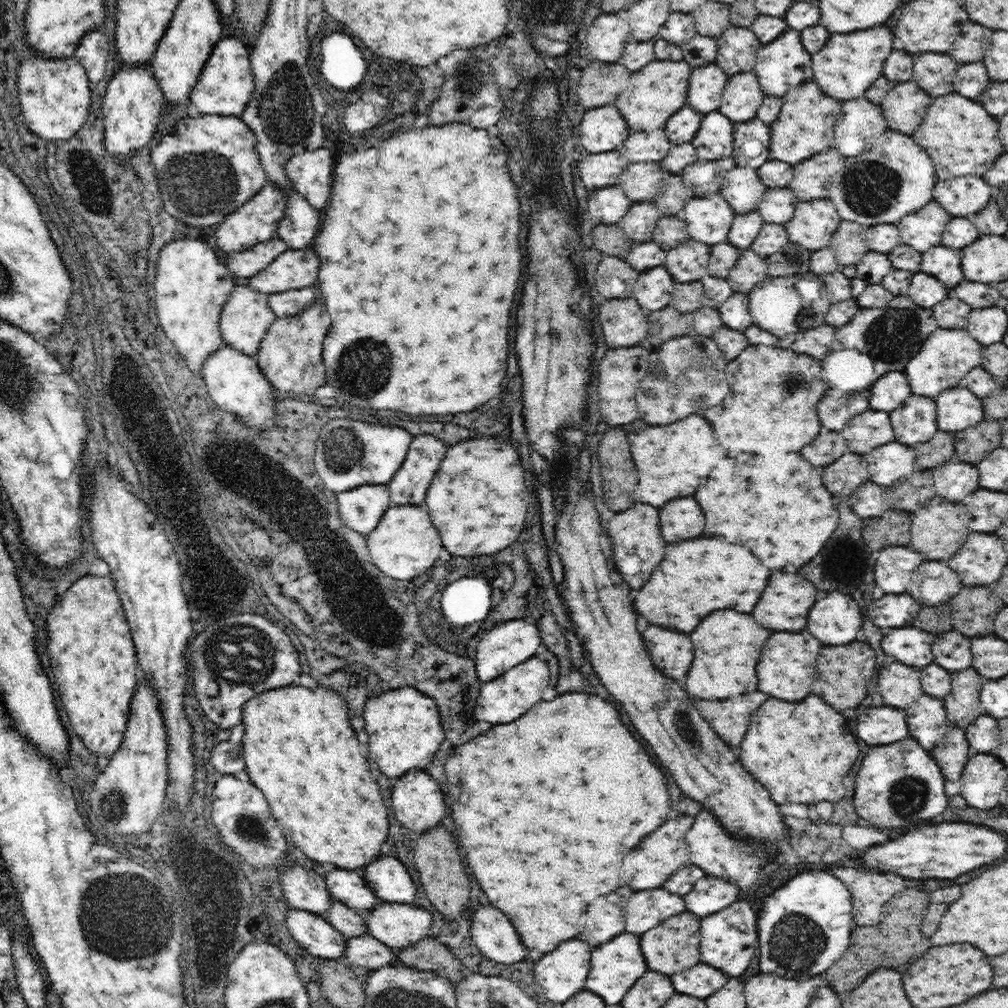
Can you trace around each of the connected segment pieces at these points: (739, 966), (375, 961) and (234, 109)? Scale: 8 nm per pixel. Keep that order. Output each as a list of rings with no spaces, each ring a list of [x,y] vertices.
[[[744,900],[733,902],[724,910],[703,918],[702,928],[700,928],[702,962],[720,968],[724,974],[730,976],[744,974],[744,970],[750,966],[750,960],[756,950],[756,942],[759,940],[756,922],[756,912]]]
[[[367,933],[364,936],[348,937],[344,956],[356,970],[368,972],[399,963],[396,952],[397,949],[386,946]]]
[[[224,38],[214,46],[210,58],[206,60],[198,86],[190,94],[192,104],[201,114],[236,115],[241,116],[254,92],[253,72],[250,72],[249,60],[251,46],[236,38]]]

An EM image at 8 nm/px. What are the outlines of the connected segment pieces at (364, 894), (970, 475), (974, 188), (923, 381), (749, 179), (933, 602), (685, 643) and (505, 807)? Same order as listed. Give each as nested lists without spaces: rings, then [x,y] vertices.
[[[336,867],[324,875],[324,880],[334,900],[343,902],[364,917],[370,910],[374,910],[374,906],[379,902],[364,877],[354,870]]]
[[[953,459],[935,466],[931,471],[935,494],[944,496],[950,502],[962,503],[970,492],[980,487],[977,465]]]
[[[954,178],[938,182],[934,198],[953,217],[973,217],[988,204],[995,190],[983,178]]]
[[[940,328],[924,340],[924,346],[914,358],[906,365],[904,372],[907,374],[911,392],[922,396],[936,398],[942,391],[960,386],[961,380],[972,368],[980,366],[984,346],[969,335],[966,328]]]
[[[735,166],[722,180],[721,195],[735,213],[747,213],[758,208],[766,190],[757,170]]]
[[[925,561],[913,572],[912,582],[918,585],[918,598],[914,598],[916,602],[919,602],[922,606],[932,607],[942,604],[942,602],[948,603],[949,600],[960,592],[963,587],[962,578],[950,567],[946,562],[934,562]]]
[[[652,624],[641,635],[654,664],[666,676],[684,678],[688,674],[694,658],[694,648],[688,634]]]
[[[582,692],[562,694],[550,702],[538,702],[530,712],[526,712],[520,720],[514,720],[512,724],[496,724],[492,730],[488,730],[482,736],[476,736],[474,740],[460,746],[446,762],[446,776],[448,776],[448,796],[454,814],[454,824],[460,834],[462,846],[466,850],[470,868],[474,870],[474,876],[482,890],[488,894],[488,900],[492,906],[502,910],[512,926],[516,928],[518,936],[522,938],[524,946],[530,950],[540,952],[552,952],[560,942],[574,938],[580,928],[580,916],[586,912],[588,904],[604,894],[614,892],[618,882],[618,870],[622,864],[622,858],[626,852],[630,852],[644,836],[654,832],[660,824],[668,820],[670,812],[670,794],[666,792],[666,778],[660,772],[660,768],[650,760],[650,756],[644,752],[642,744],[632,736],[632,732],[622,724],[618,710],[606,702],[600,696],[590,696]]]

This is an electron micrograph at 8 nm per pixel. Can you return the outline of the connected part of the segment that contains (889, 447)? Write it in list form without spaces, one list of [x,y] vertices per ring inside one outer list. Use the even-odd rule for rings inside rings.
[[[896,440],[873,448],[865,454],[870,481],[880,486],[894,485],[916,468],[916,451]]]

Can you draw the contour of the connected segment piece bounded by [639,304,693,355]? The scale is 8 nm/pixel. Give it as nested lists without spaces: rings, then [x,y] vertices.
[[[672,304],[649,312],[647,319],[649,320],[649,331],[639,345],[653,355],[657,354],[667,340],[693,333],[691,315],[681,313]]]

